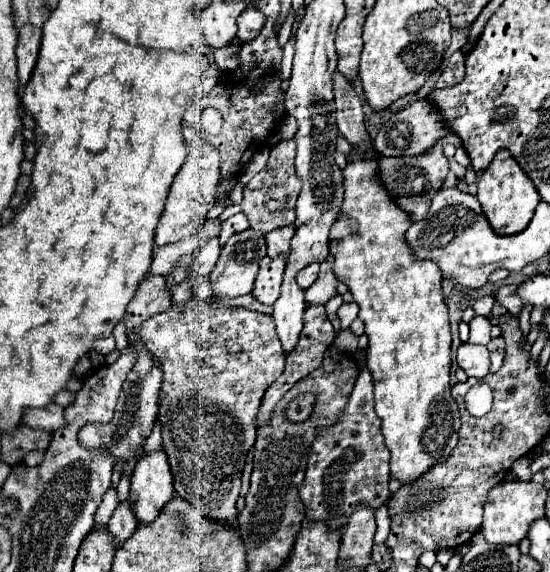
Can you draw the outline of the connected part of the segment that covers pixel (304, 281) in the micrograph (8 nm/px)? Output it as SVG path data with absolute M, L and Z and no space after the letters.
M310 263L308 267L304 267L304 269L298 273L296 281L298 281L298 285L300 285L302 289L306 289L306 287L310 287L310 285L316 281L316 277L318 277L318 263Z

